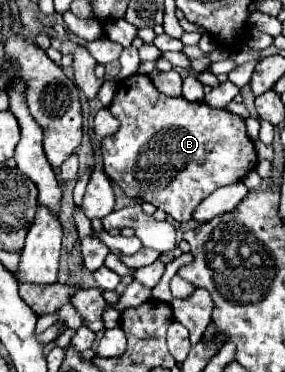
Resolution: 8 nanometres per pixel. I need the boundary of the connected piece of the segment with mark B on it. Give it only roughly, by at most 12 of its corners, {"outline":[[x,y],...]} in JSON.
{"outline":[[146,74],[108,108],[104,172],[176,222],[258,162],[244,118]]}

